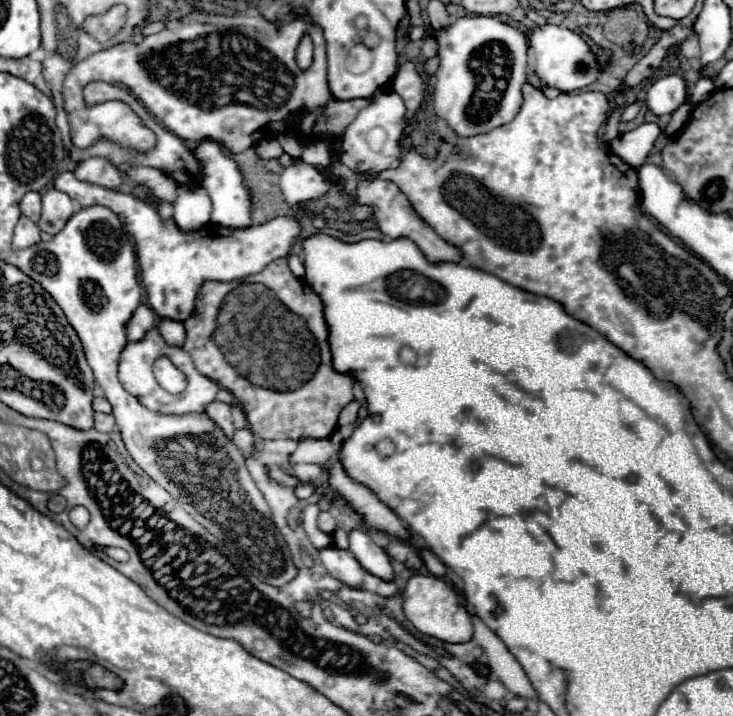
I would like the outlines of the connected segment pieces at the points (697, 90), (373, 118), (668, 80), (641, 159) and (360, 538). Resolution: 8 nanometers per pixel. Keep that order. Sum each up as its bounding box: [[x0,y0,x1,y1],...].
[[690,75,716,105],[340,91,412,177],[646,75,688,115],[610,123,662,169],[350,531,394,581]]

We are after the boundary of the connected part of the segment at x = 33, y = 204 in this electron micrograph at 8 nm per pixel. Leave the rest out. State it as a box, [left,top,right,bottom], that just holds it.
[20,193,42,223]

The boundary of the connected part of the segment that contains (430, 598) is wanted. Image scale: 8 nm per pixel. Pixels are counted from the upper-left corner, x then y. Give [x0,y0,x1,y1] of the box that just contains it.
[404,575,472,643]

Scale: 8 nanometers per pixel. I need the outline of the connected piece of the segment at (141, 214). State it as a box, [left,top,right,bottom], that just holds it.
[54,171,300,321]

